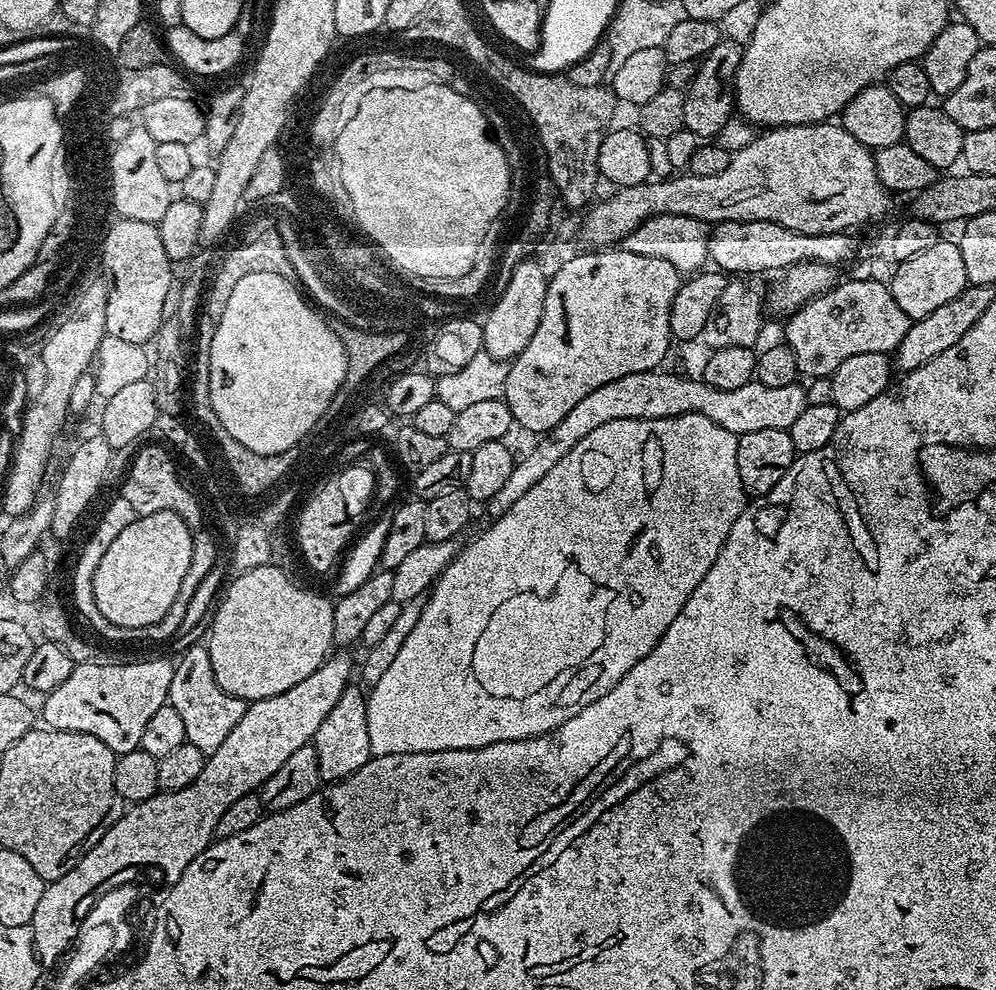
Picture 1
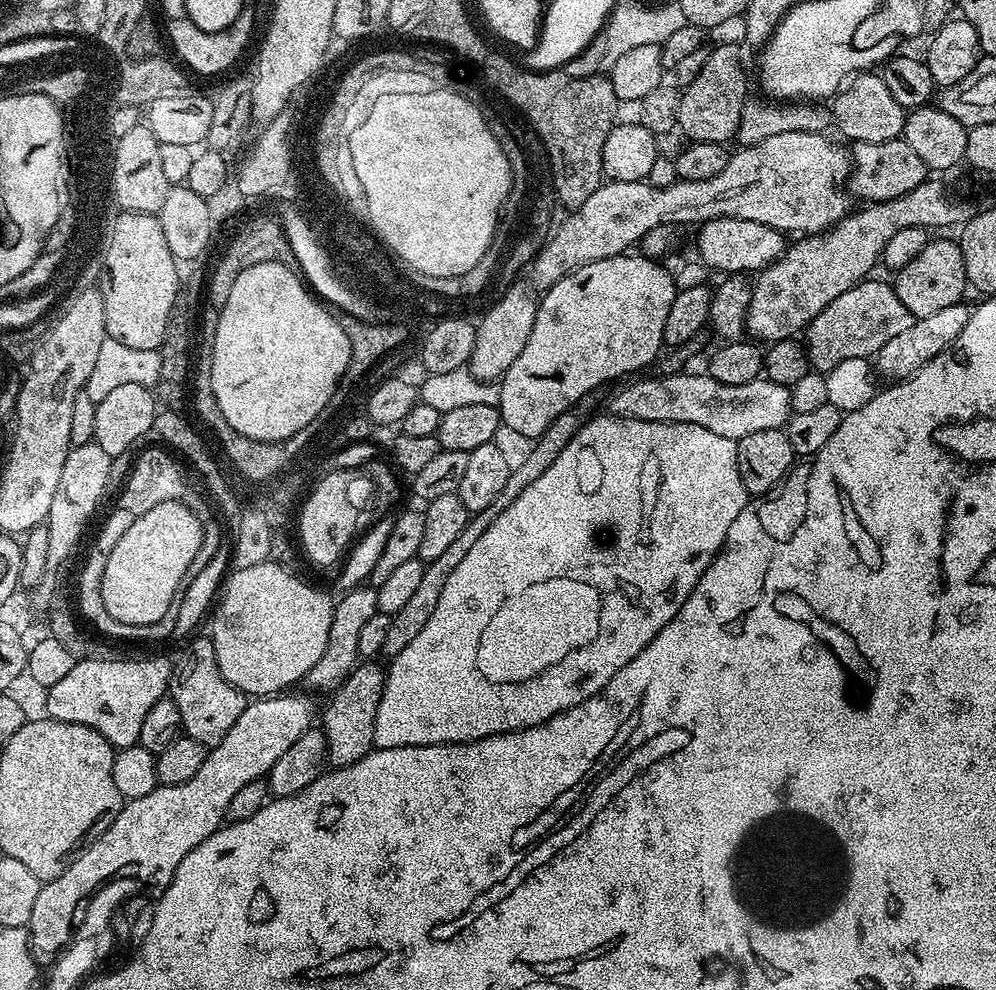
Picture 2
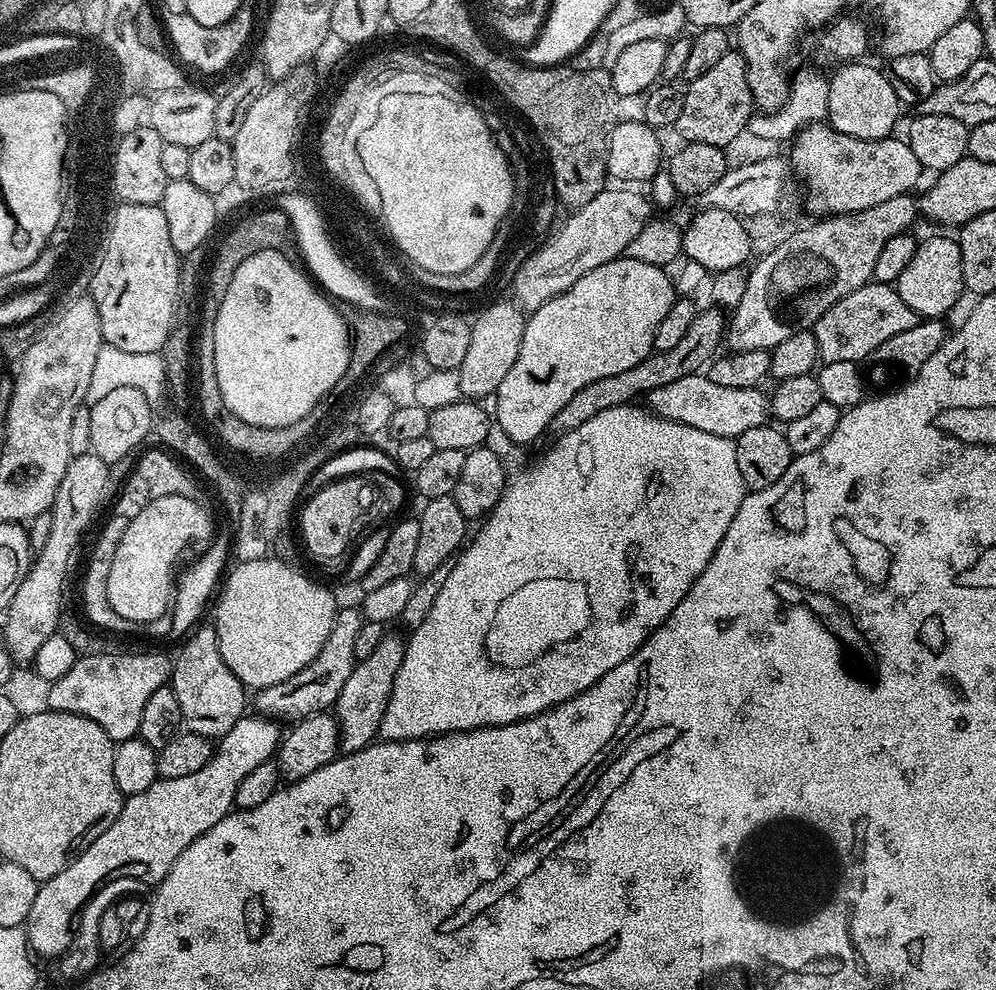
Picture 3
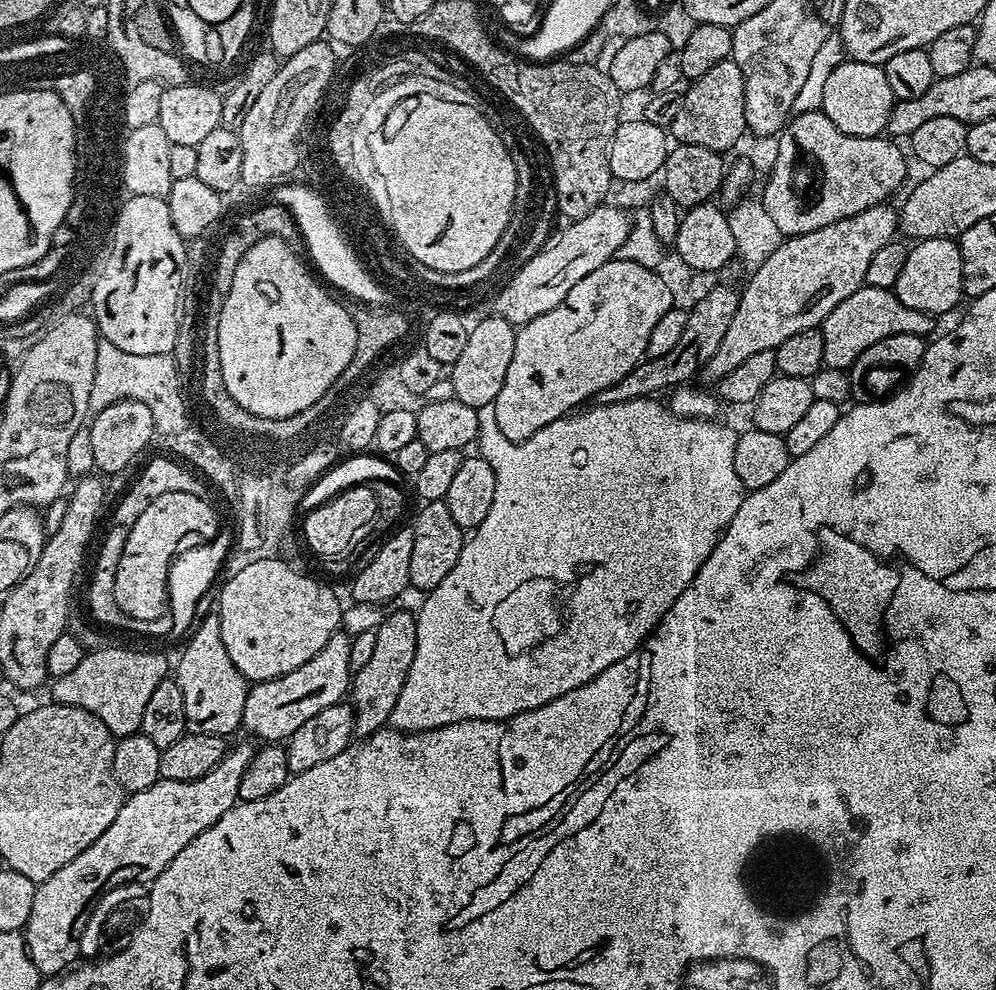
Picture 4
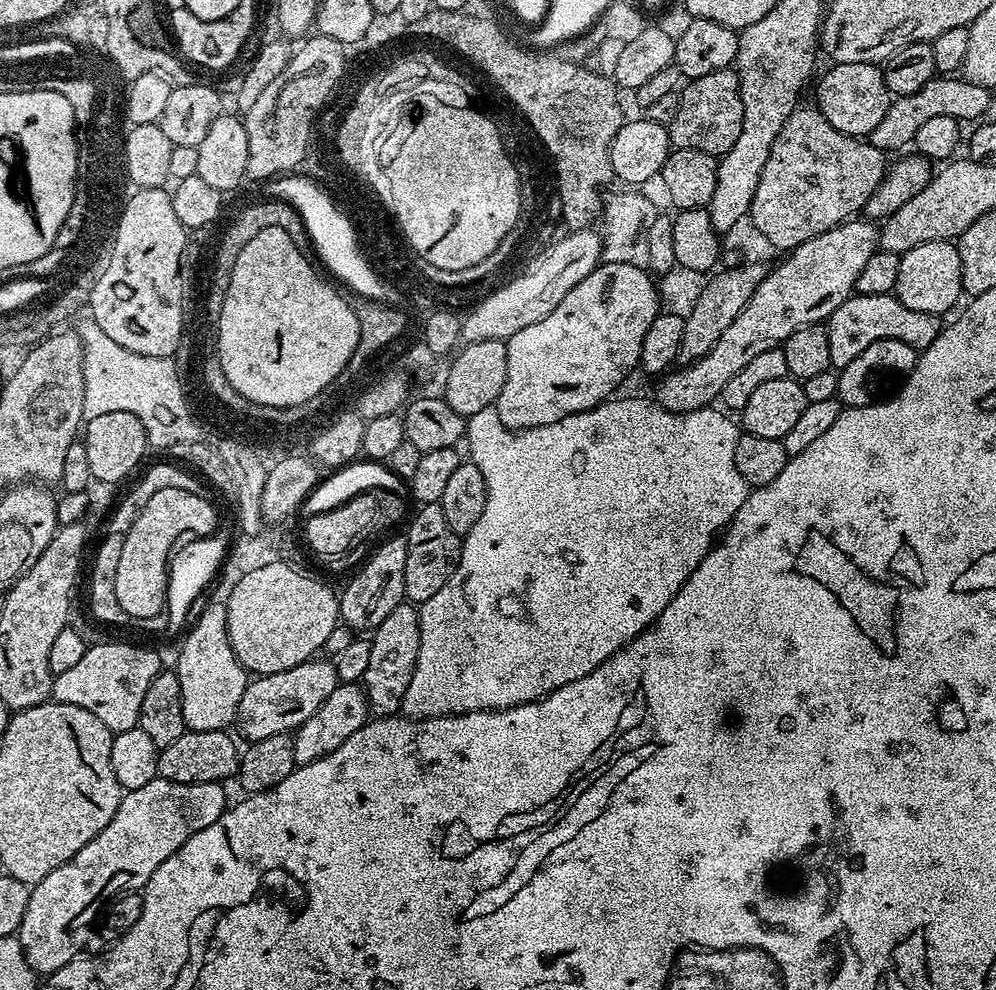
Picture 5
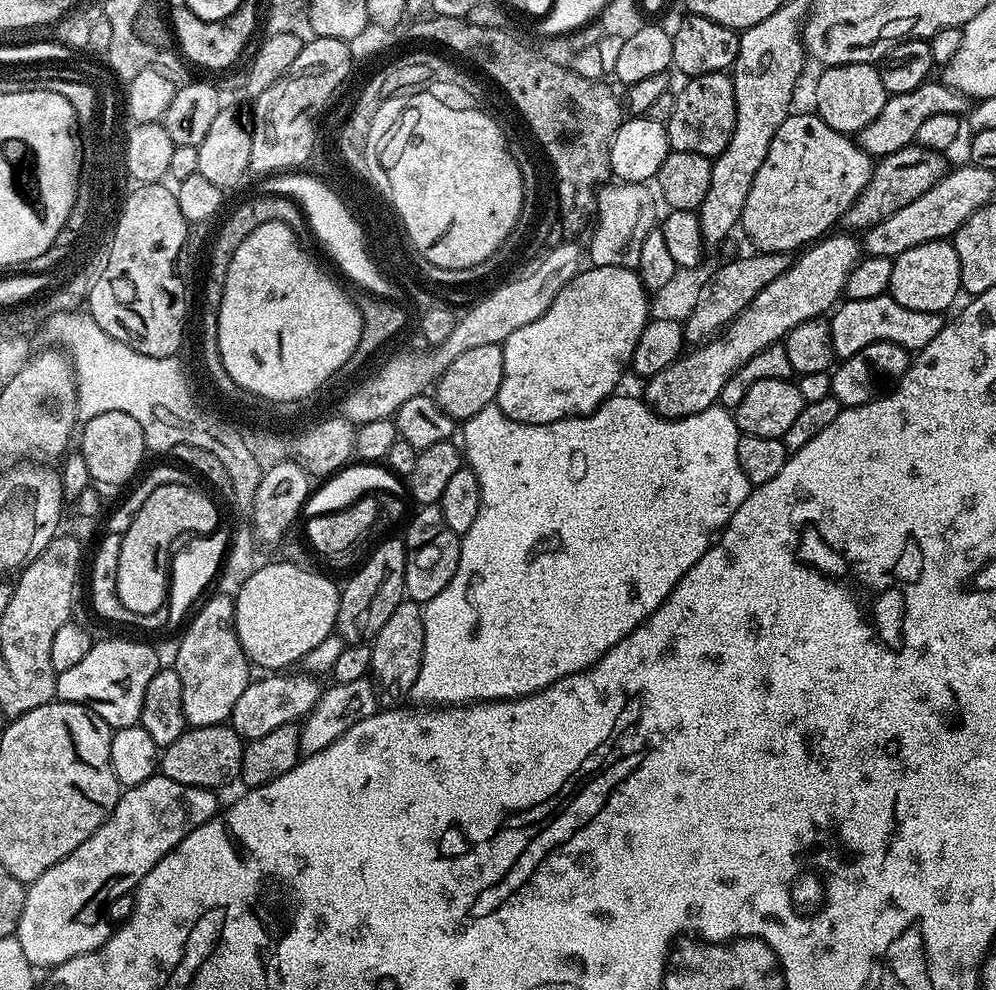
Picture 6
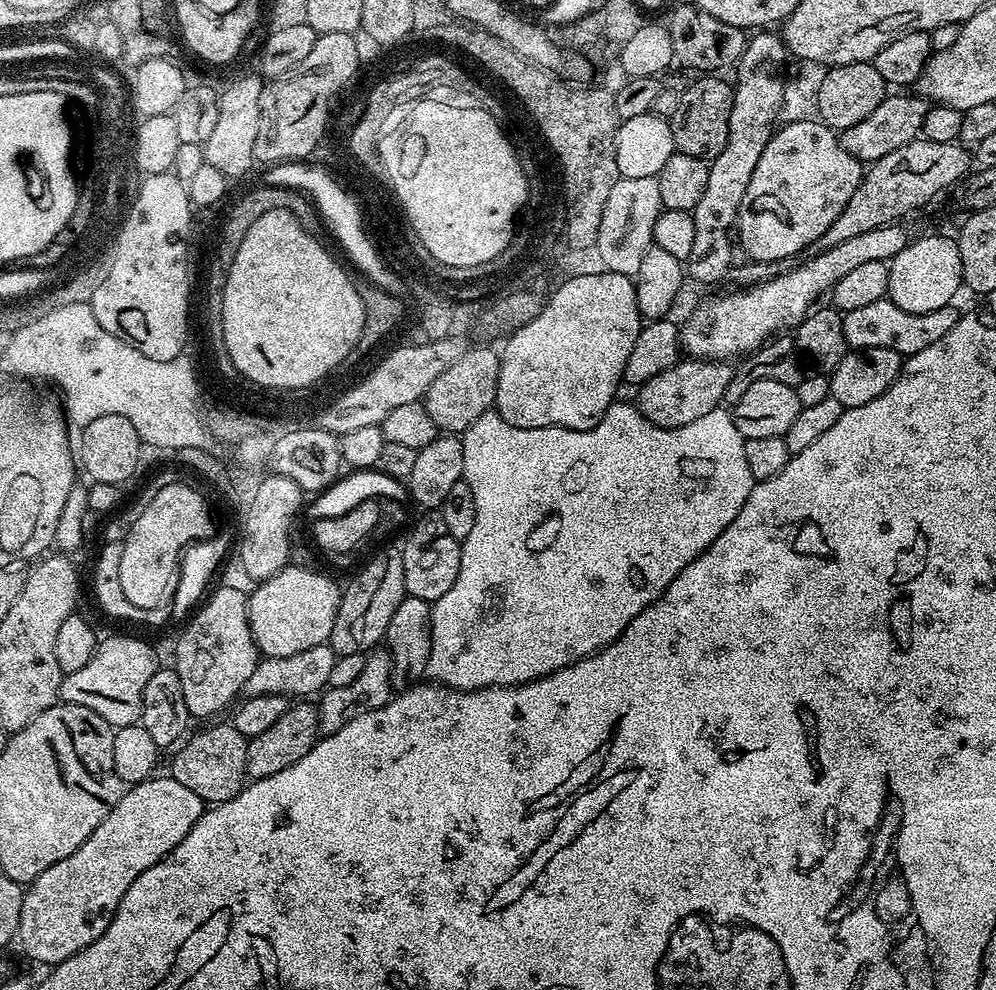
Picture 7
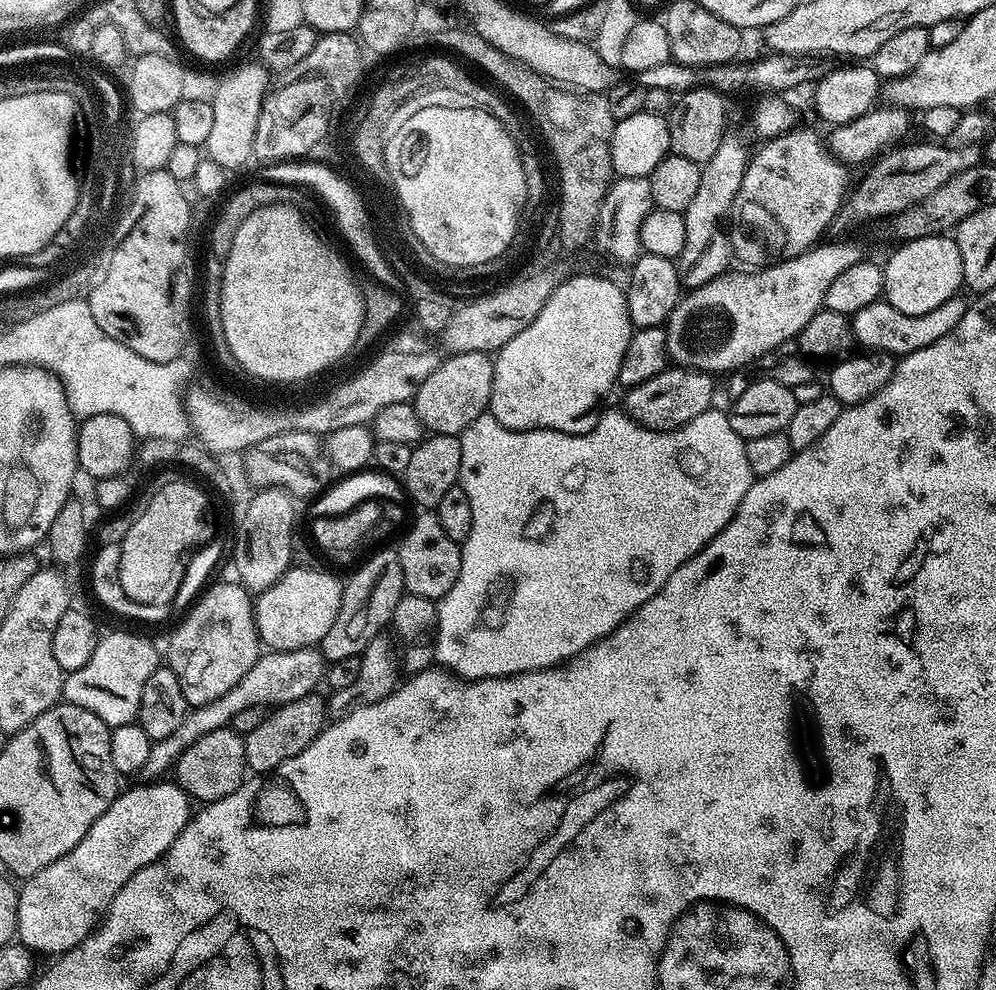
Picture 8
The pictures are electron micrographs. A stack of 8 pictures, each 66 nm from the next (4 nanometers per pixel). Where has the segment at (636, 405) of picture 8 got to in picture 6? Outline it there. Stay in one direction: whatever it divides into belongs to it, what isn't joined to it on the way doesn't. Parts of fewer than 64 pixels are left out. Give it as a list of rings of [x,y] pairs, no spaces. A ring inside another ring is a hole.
[[[836,235],[822,238],[803,251],[784,275],[762,289],[735,321],[727,325],[721,340],[709,339],[693,347],[693,352],[685,351],[679,360],[666,366],[666,370],[647,377],[645,384],[648,385],[642,396],[648,407],[665,420],[681,420],[713,407],[720,399],[722,386],[726,386],[729,378],[746,366],[754,354],[783,341],[794,326],[831,313],[844,296],[846,278],[862,252],[855,235]]]

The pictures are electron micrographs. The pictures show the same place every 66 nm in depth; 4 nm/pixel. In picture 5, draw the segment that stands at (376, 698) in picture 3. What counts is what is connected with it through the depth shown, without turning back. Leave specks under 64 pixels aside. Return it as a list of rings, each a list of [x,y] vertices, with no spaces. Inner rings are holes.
[[[402,602],[398,606],[394,606],[394,610],[390,610],[390,614],[386,614],[385,620],[371,633],[370,666],[366,666],[362,687],[368,696],[368,707],[373,717],[395,716],[401,711],[406,686],[410,686],[410,678],[414,678],[414,666],[418,662],[419,645],[420,609],[411,602]]]

